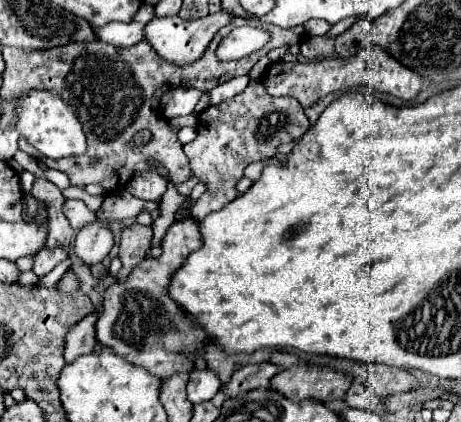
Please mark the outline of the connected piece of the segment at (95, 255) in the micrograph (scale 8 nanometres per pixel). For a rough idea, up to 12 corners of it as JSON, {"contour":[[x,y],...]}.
{"contour":[[99,221],[79,229],[73,251],[85,265],[101,263],[113,233]]}

